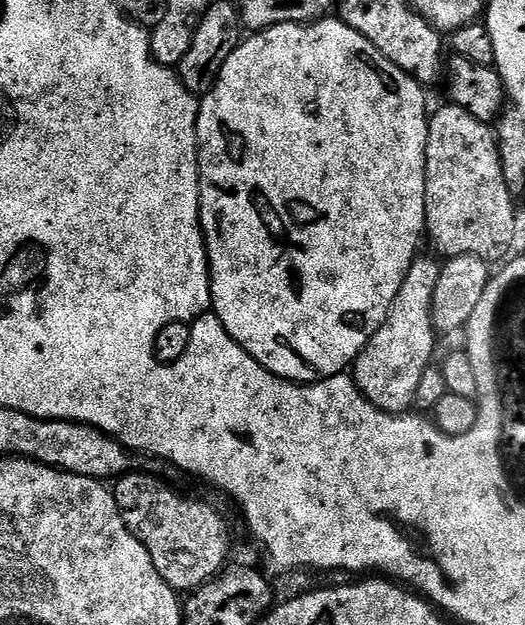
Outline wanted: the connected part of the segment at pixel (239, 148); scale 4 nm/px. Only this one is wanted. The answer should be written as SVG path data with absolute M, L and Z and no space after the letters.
M327 17L312 23L281 23L275 27L265 27L262 31L247 34L235 49L223 68L219 77L209 92L201 96L198 104L198 192L200 193L200 221L202 222L202 235L206 238L206 256L210 262L210 301L212 311L223 322L224 329L238 342L244 350L264 369L282 379L289 379L291 383L312 383L320 379L327 379L333 375L343 374L358 358L358 354L368 345L368 341L384 325L392 305L396 301L396 293L400 293L400 285L404 285L404 277L414 260L419 258L418 242L424 239L426 229L426 150L430 140L431 112L426 111L426 95L423 84L417 79L404 73L368 37L356 33L341 18Z

